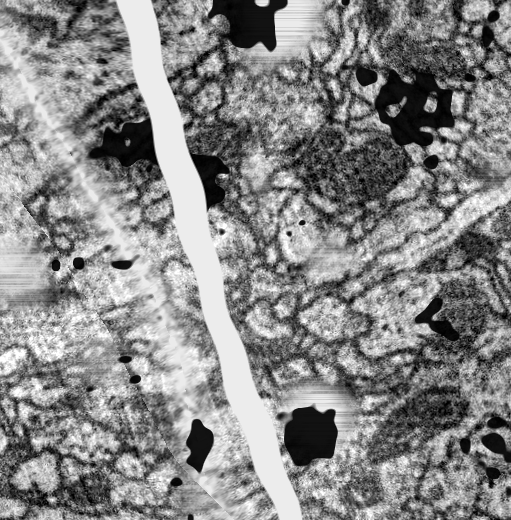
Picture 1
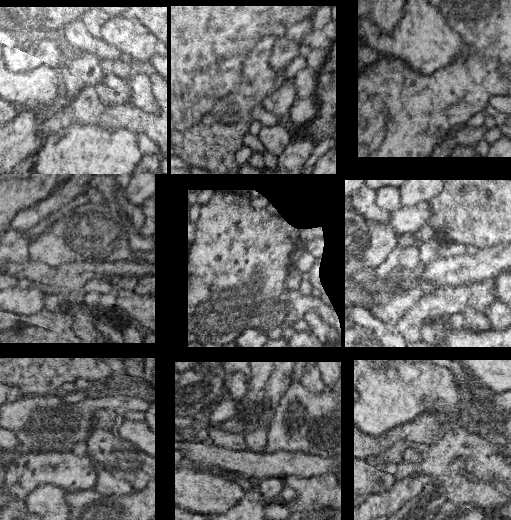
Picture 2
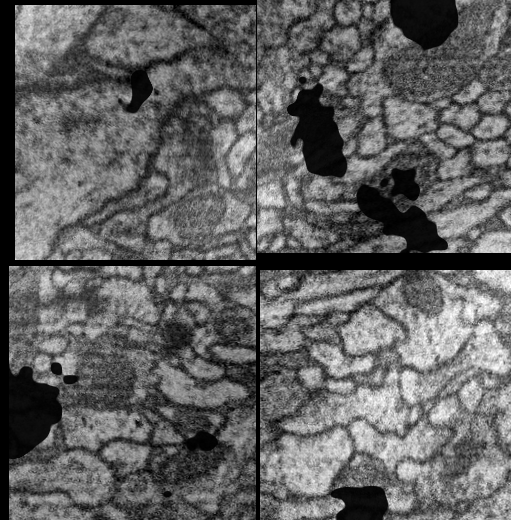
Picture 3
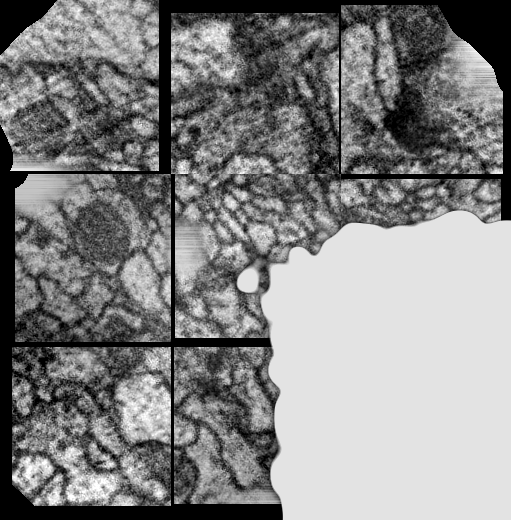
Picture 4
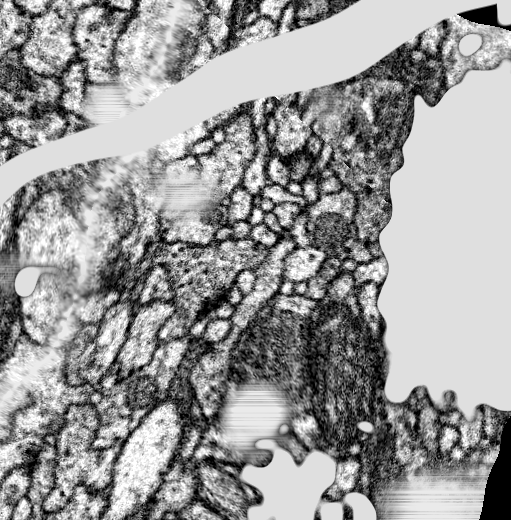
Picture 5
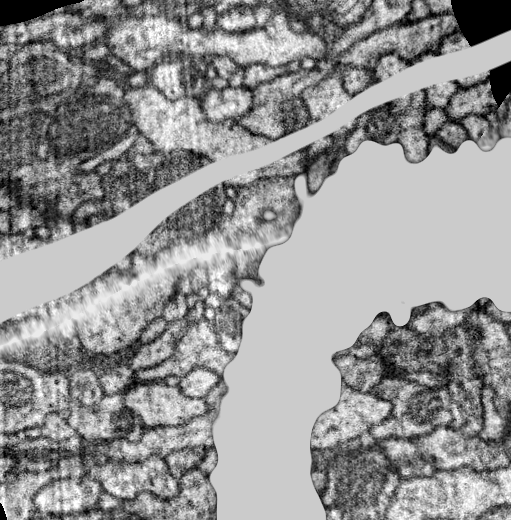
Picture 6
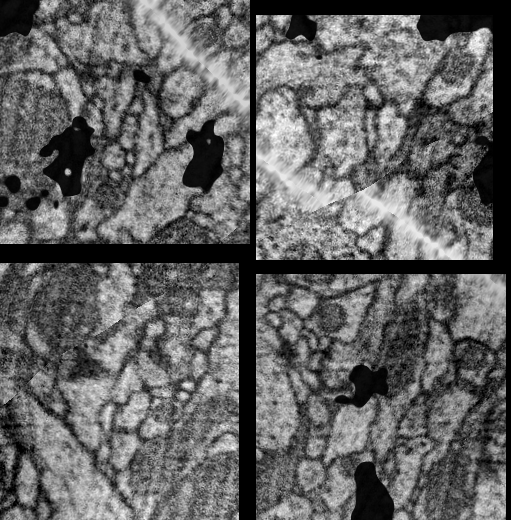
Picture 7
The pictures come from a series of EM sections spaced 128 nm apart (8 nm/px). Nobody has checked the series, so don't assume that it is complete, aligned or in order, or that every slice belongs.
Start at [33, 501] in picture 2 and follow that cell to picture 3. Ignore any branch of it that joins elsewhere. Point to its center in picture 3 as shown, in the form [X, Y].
[127, 457]

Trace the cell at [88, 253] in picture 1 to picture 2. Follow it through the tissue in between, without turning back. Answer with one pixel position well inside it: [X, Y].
[32, 301]

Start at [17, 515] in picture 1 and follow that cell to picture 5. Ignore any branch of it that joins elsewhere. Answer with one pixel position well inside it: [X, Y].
[47, 52]

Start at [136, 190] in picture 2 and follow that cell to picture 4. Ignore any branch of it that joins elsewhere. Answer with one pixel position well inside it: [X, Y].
[345, 191]

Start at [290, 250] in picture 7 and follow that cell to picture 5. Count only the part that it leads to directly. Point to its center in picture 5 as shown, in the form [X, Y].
[203, 273]

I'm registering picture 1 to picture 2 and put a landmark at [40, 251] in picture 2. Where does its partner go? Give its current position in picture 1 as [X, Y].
[69, 204]

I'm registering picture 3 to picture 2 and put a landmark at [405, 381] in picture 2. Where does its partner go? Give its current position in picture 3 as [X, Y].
[458, 314]

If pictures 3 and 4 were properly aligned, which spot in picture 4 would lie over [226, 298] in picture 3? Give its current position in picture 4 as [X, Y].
[235, 265]

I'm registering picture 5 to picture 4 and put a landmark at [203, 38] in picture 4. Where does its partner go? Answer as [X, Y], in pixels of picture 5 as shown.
[403, 56]

